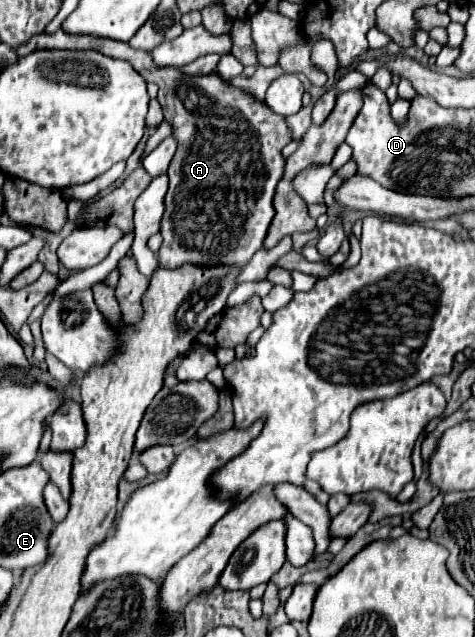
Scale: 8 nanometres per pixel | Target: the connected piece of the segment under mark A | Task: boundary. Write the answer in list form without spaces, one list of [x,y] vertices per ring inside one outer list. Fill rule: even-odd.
[[[63,29],[31,37],[27,45],[19,45],[19,57],[37,49],[93,49],[113,59],[129,61],[129,65],[159,85],[159,103],[165,121],[177,139],[177,153],[169,167],[169,191],[165,197],[165,215],[161,221],[163,245],[159,249],[159,265],[175,269],[185,263],[247,265],[253,253],[263,245],[269,223],[275,215],[273,195],[283,177],[285,159],[281,149],[291,141],[283,117],[275,117],[265,103],[226,84],[219,75],[187,77],[177,69],[153,69],[151,55],[133,49],[127,43],[103,37],[69,35]],[[201,95],[215,103],[203,103]]]

